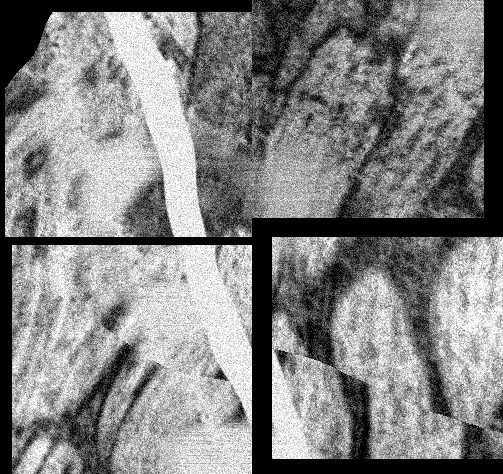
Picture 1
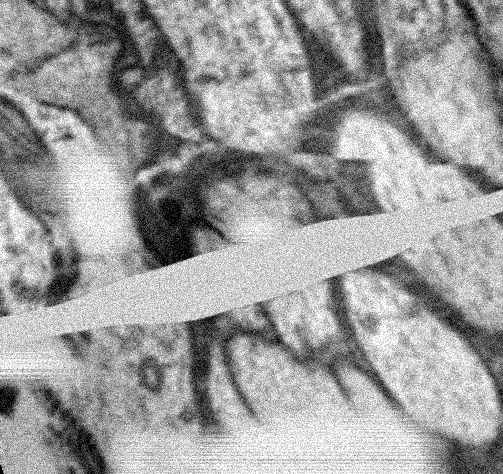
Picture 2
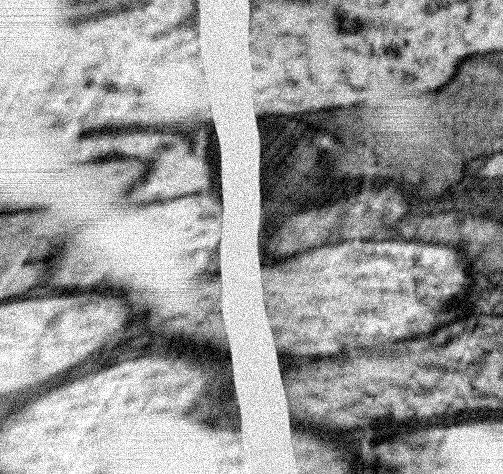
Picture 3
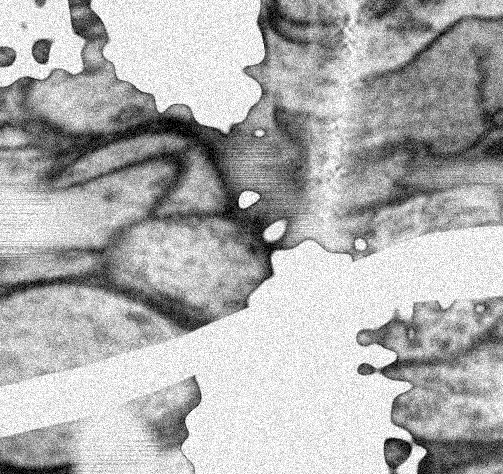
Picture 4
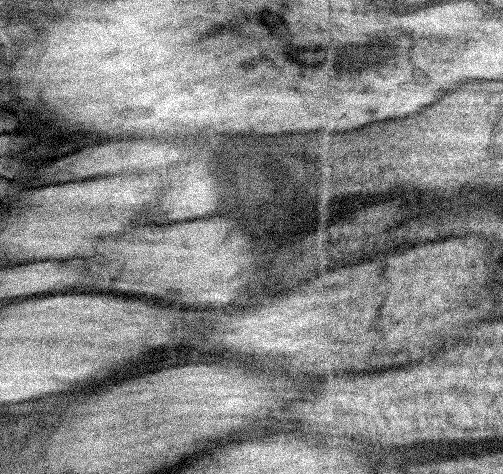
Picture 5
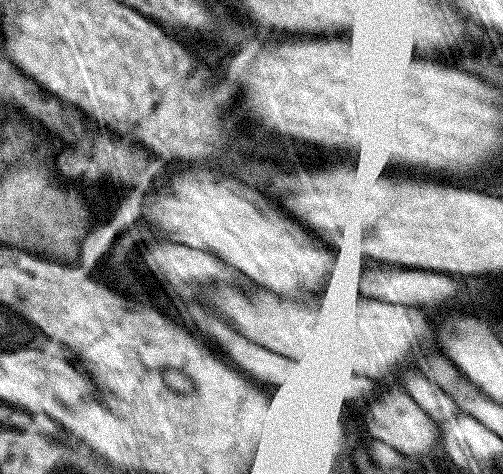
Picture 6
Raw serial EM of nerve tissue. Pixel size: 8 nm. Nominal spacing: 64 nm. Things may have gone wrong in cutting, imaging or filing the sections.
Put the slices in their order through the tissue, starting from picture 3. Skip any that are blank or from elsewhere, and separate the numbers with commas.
3, 1, 5, 4, 2, 6

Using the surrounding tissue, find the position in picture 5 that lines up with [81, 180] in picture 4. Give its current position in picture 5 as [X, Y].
[79, 176]

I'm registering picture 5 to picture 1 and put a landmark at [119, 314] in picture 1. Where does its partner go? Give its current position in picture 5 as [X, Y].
[135, 146]

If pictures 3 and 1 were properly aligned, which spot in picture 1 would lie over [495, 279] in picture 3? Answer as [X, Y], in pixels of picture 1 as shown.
[369, 32]

